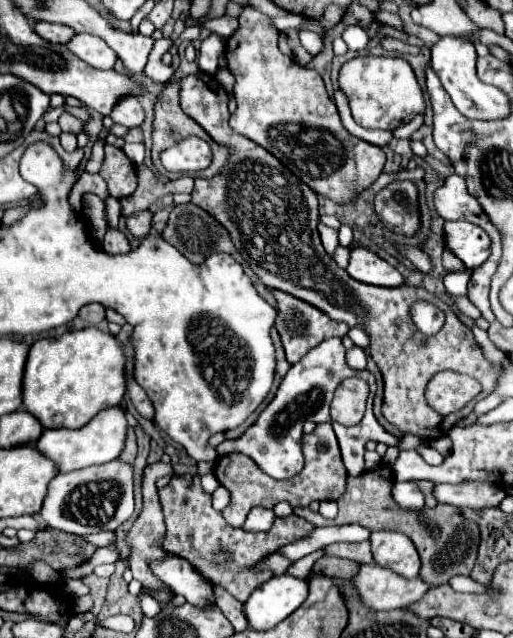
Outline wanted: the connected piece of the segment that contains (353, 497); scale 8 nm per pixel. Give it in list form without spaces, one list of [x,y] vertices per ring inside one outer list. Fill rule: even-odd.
[[[378,466],[372,472],[362,472],[360,476],[347,478],[345,494],[336,502],[338,515],[332,520],[336,525],[360,524],[372,532],[392,530],[406,534],[424,562],[420,568],[420,578],[430,586],[448,584],[450,578],[464,574],[468,576],[476,562],[476,550],[480,542],[480,532],[474,522],[462,520],[458,508],[448,504],[438,504],[436,508],[422,508],[416,512],[404,512],[392,500],[392,470]]]

